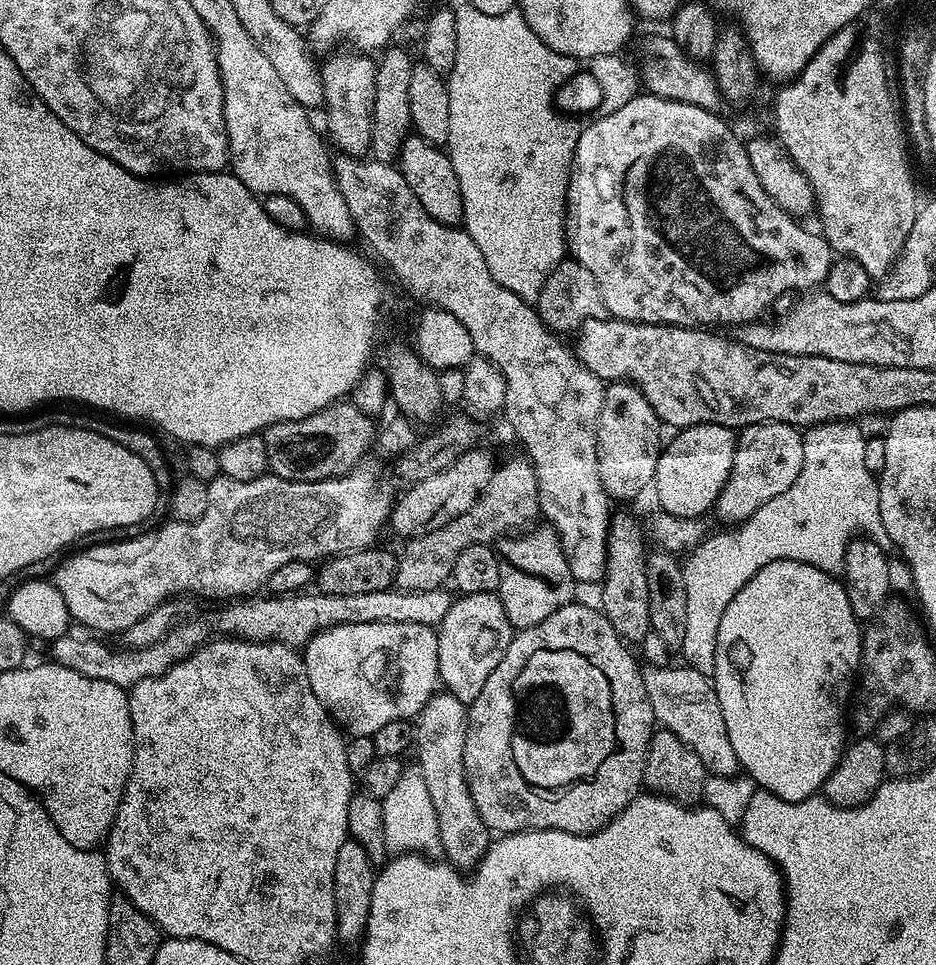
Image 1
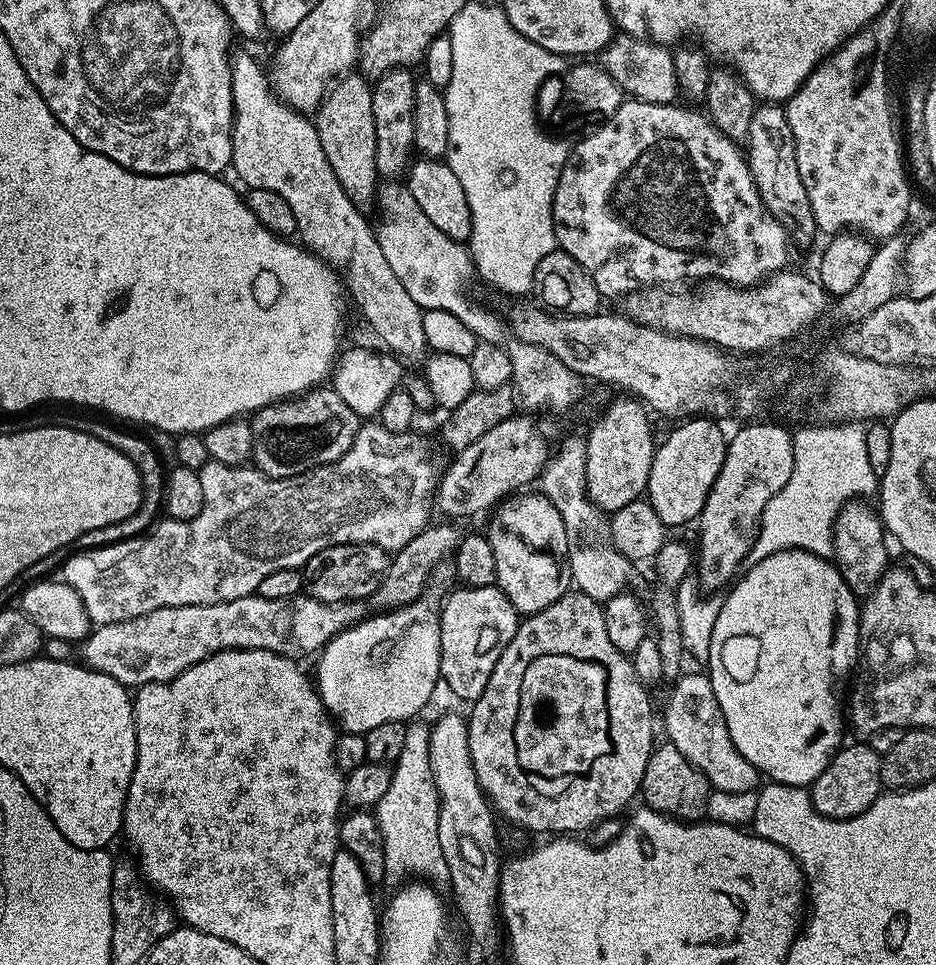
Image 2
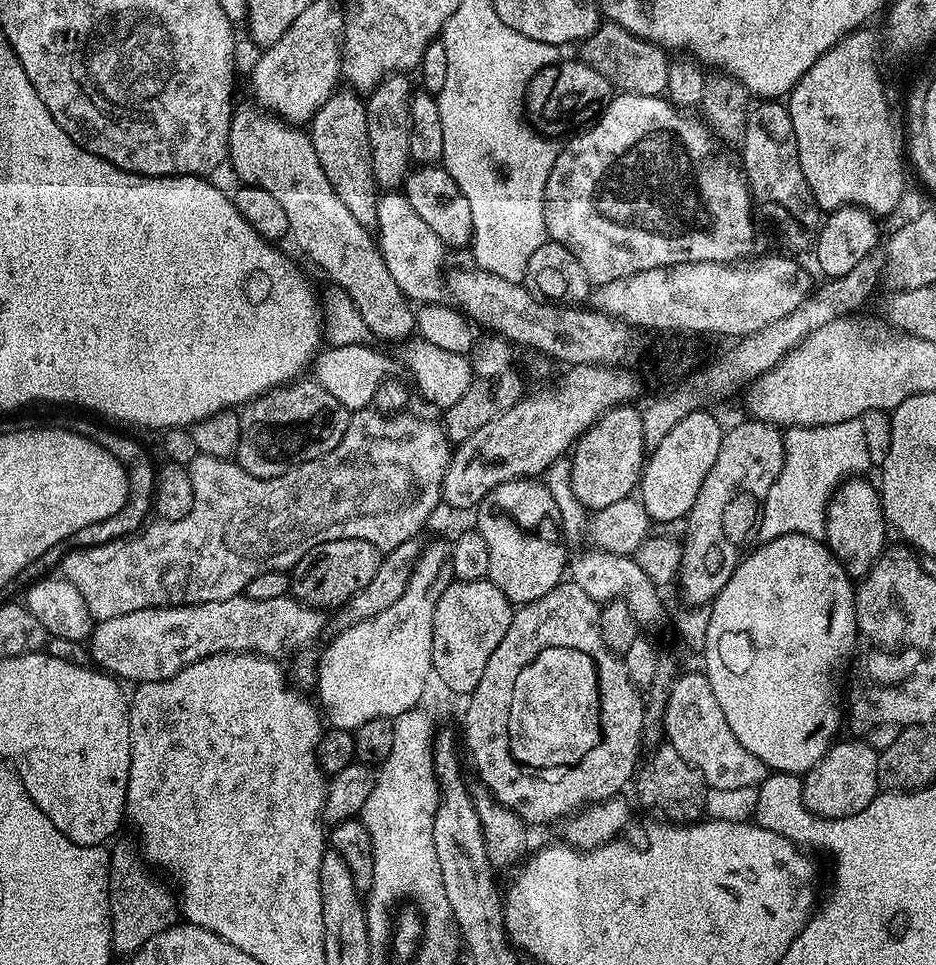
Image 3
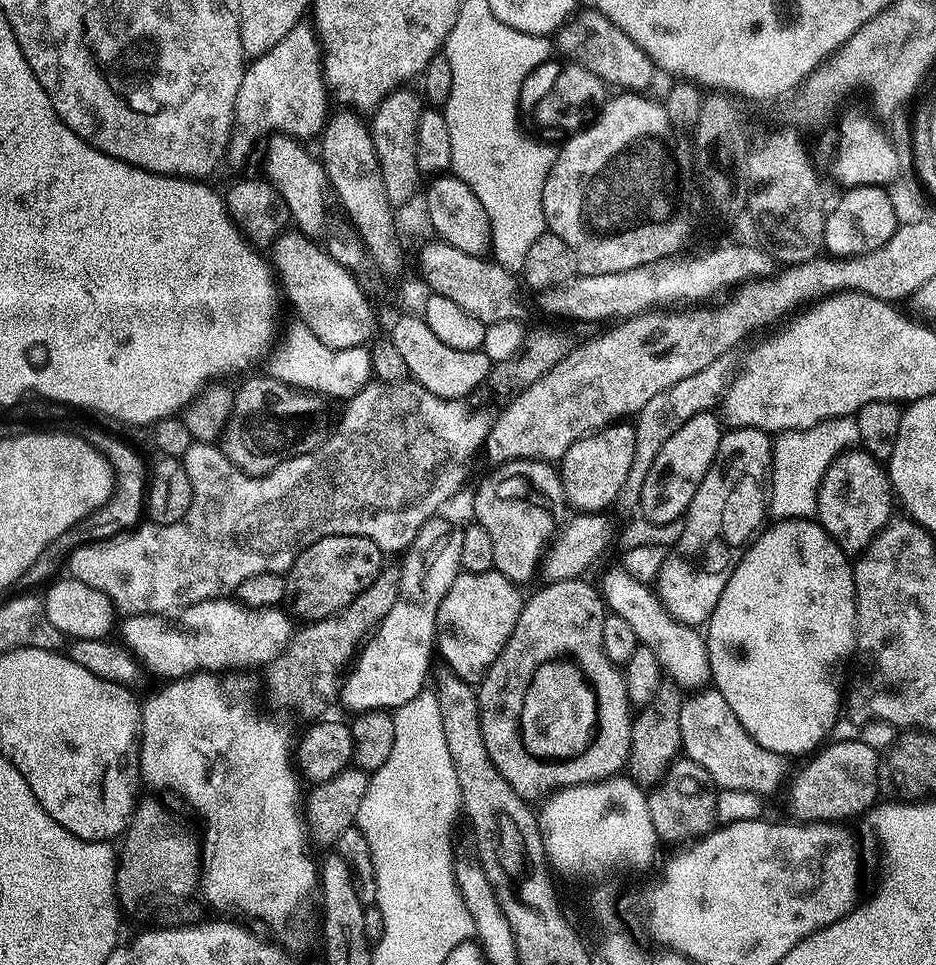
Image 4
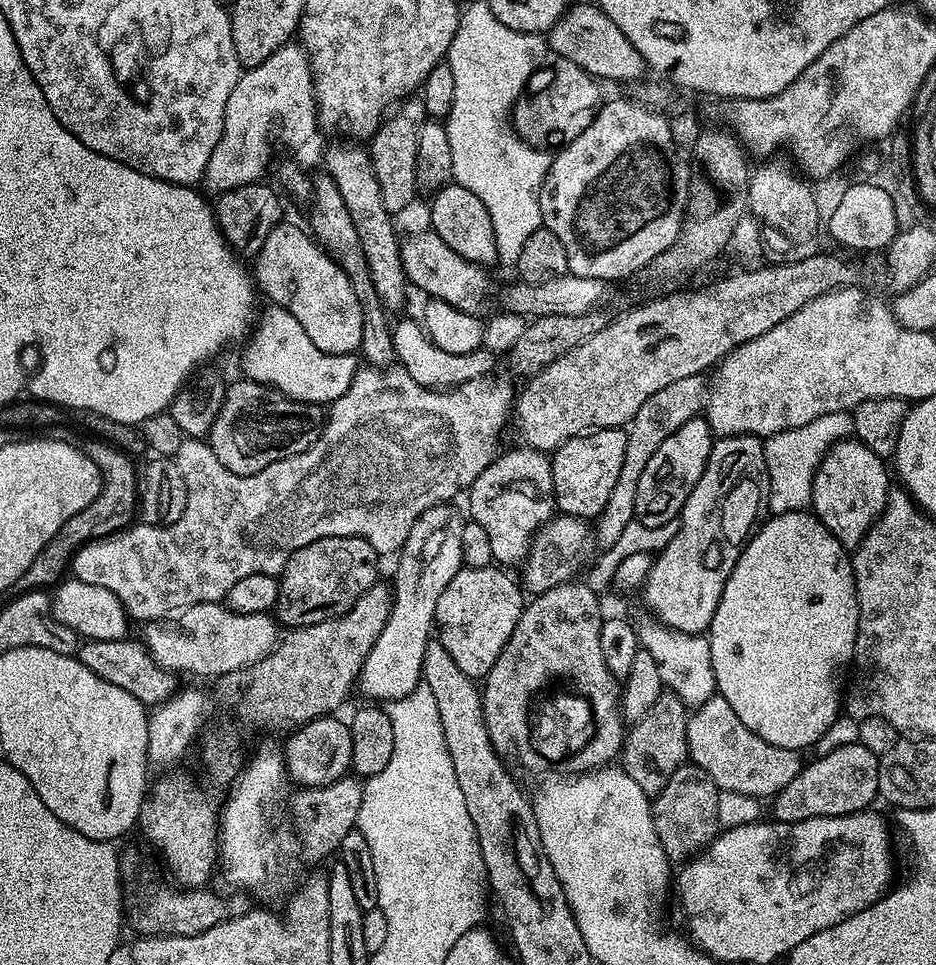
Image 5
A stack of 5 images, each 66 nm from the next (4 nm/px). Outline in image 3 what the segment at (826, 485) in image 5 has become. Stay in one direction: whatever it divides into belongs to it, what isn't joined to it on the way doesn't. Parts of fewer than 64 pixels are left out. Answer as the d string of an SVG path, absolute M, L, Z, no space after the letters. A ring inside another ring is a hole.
M849 478L840 485L828 501L828 513L824 519L823 539L828 549L840 560L848 575L862 578L876 565L876 560L886 547L884 541L884 506L880 501L880 489L864 478Z

